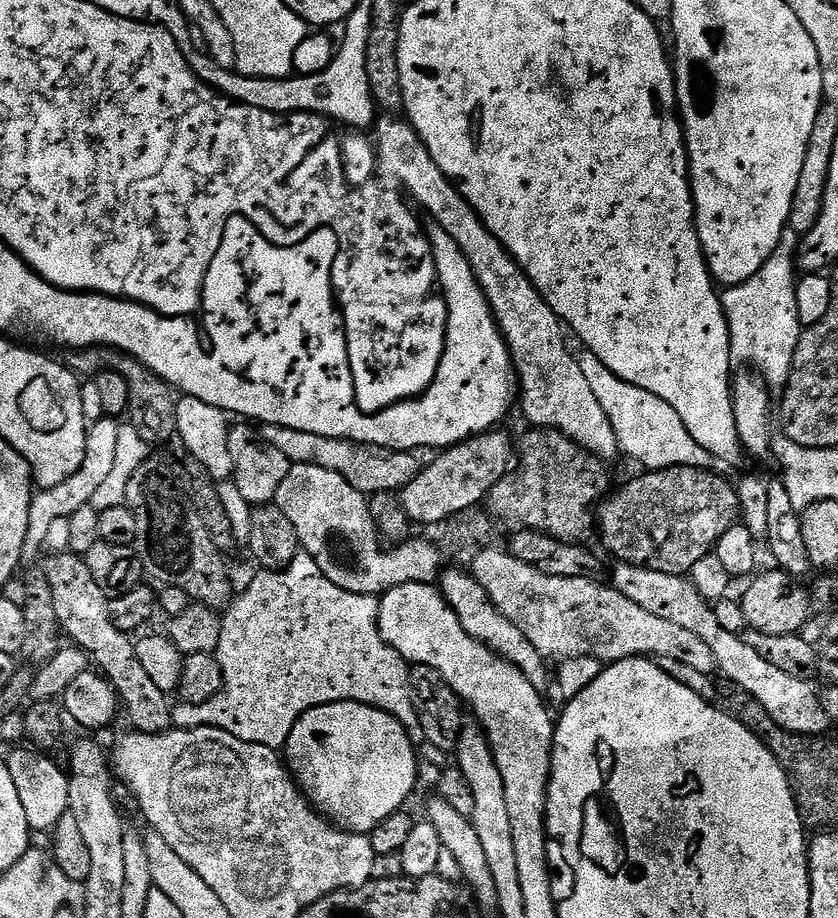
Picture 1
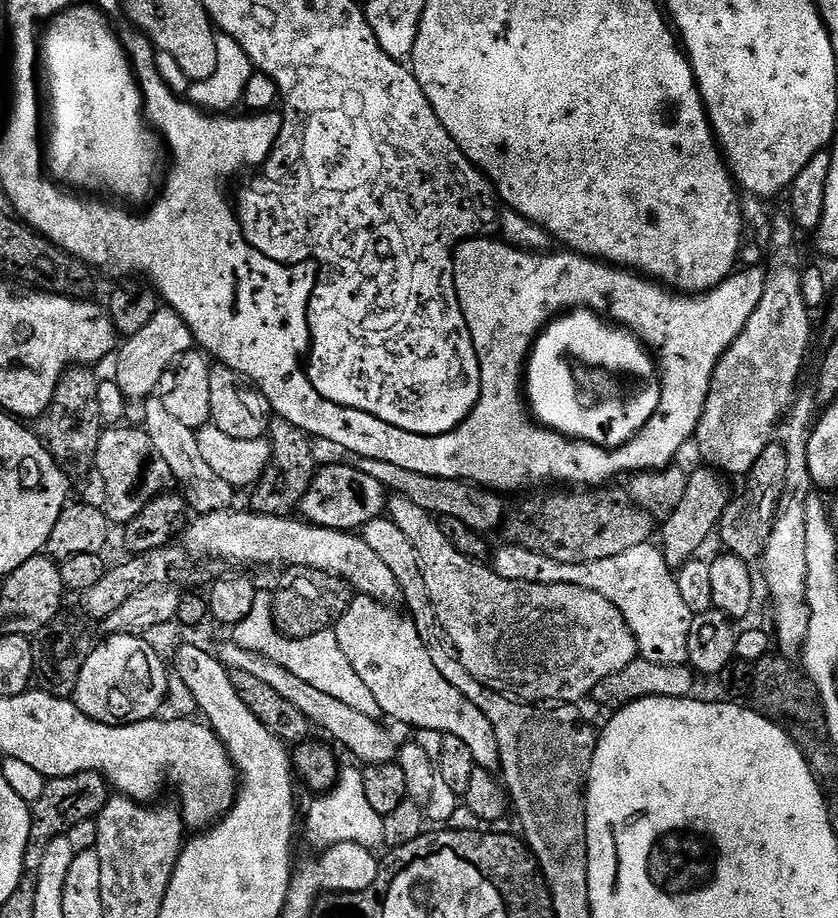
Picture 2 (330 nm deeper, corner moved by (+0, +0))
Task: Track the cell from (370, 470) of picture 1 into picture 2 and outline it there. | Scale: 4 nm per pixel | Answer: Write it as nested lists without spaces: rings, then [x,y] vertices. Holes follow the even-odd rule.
[[[359,458],[356,466],[370,474],[370,478],[378,478],[378,482],[382,482],[382,486],[389,493],[410,498],[414,506],[422,506],[422,510],[432,513],[433,517],[458,518],[458,522],[466,522],[466,526],[481,534],[488,534],[491,528],[499,529],[505,523],[506,511],[504,512],[504,506],[500,502],[501,497],[495,491],[470,484],[467,480],[418,474],[414,470],[402,470],[402,466],[370,458]]]

